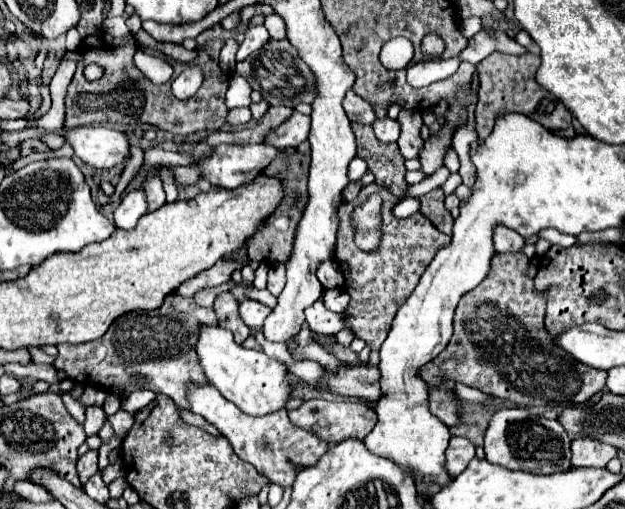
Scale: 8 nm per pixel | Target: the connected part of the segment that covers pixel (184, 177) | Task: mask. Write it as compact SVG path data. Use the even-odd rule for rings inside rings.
M176 166L172 171L177 175L177 182L180 185L196 185L203 178L202 172L195 167Z

